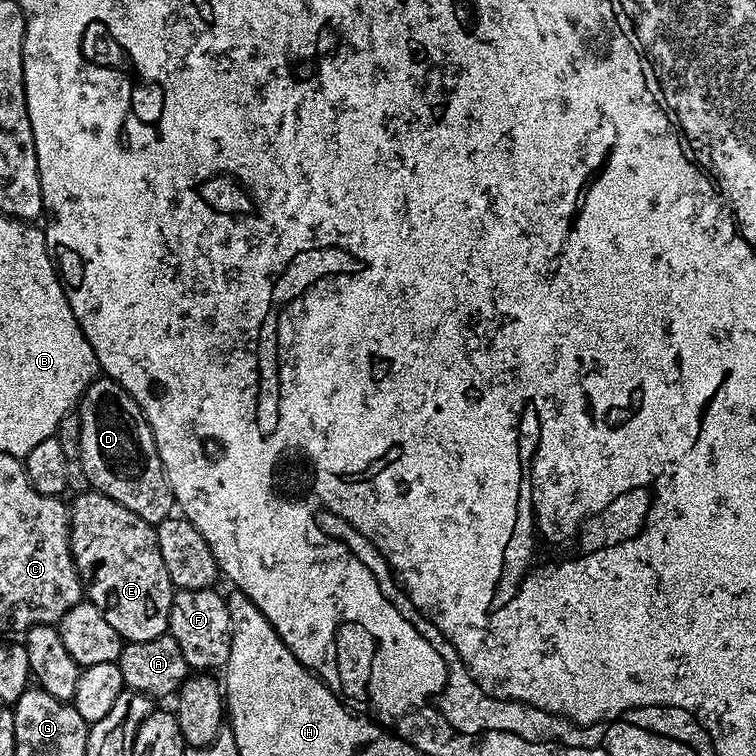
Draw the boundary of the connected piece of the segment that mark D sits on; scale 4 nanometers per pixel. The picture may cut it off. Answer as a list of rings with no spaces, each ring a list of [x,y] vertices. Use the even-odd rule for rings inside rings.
[[[97,378],[81,396],[80,466],[86,470],[89,485],[126,506],[130,514],[138,514],[147,524],[160,524],[173,515],[174,501],[170,482],[164,473],[162,458],[156,449],[156,439],[150,430],[144,411],[130,398],[118,382]]]

